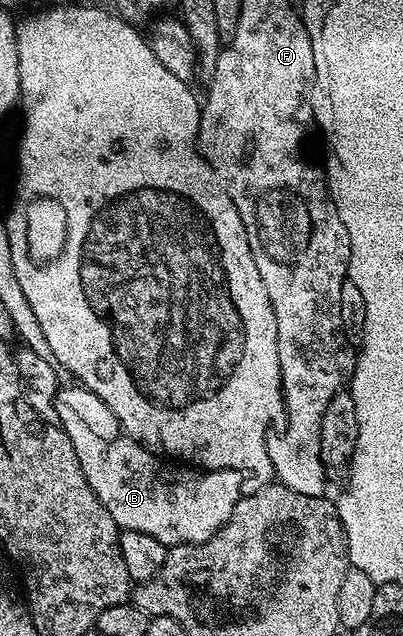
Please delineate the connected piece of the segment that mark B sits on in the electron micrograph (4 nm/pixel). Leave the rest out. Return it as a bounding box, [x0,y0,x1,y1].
[57,401,243,549]

